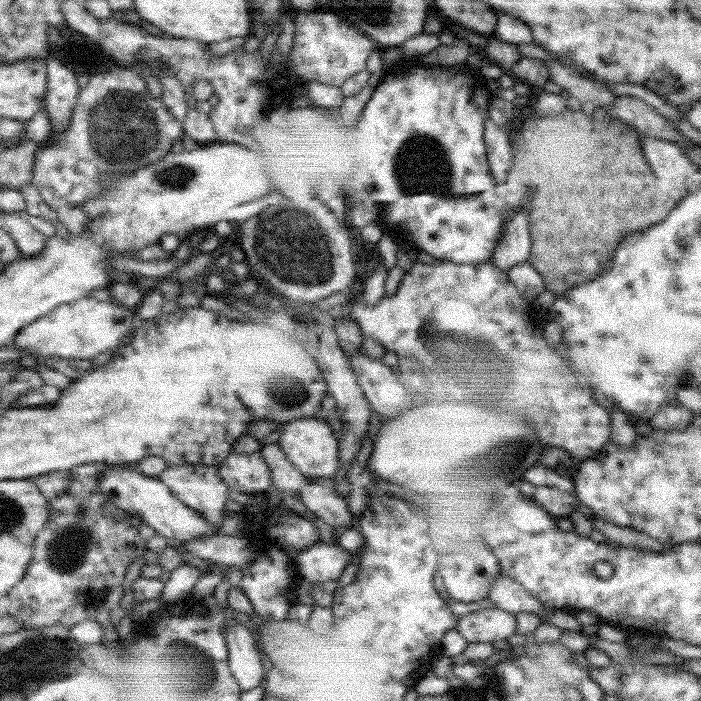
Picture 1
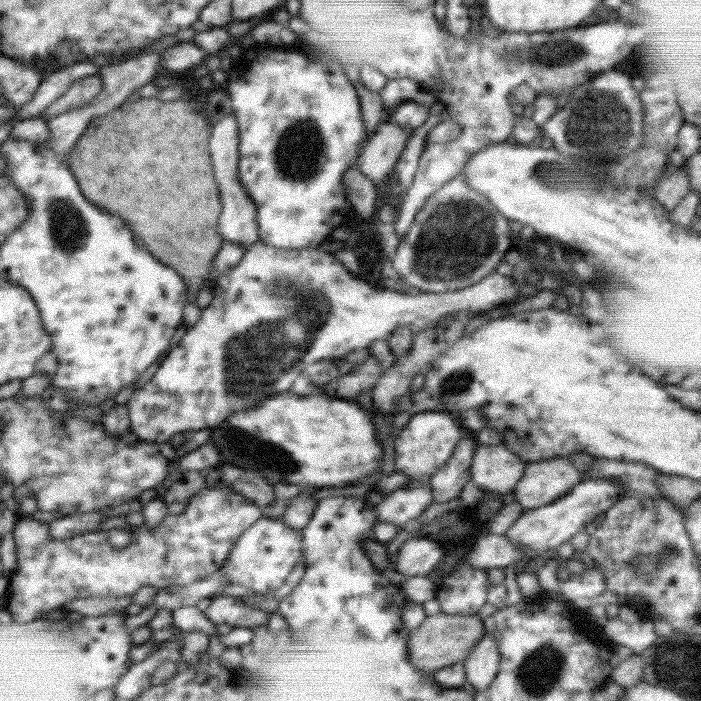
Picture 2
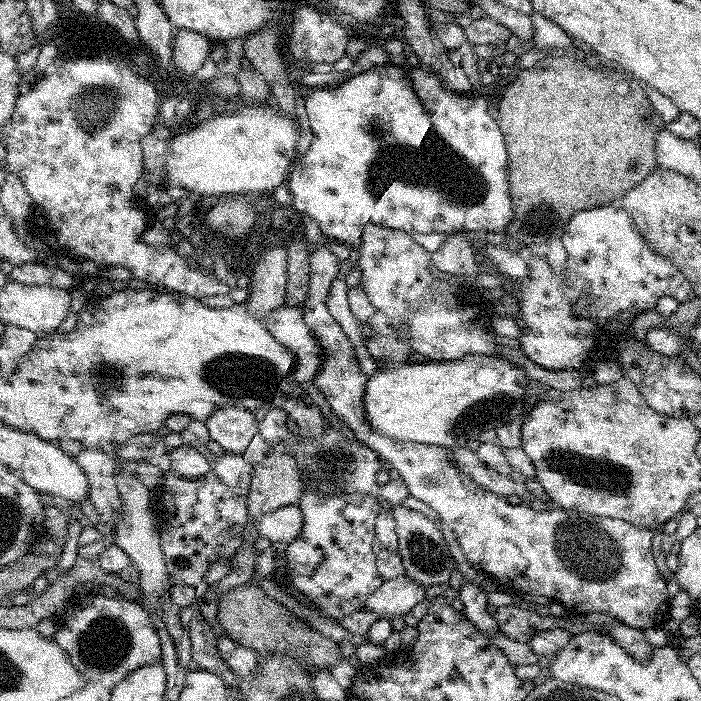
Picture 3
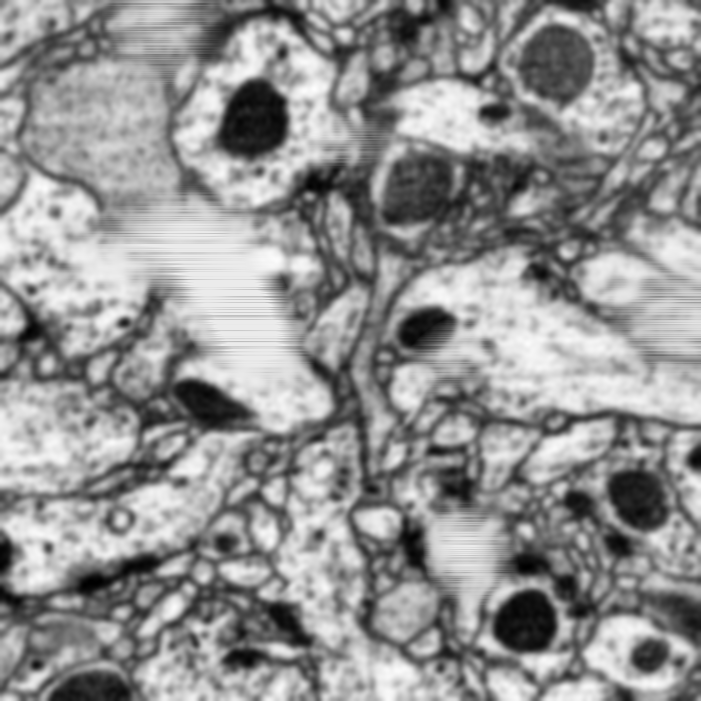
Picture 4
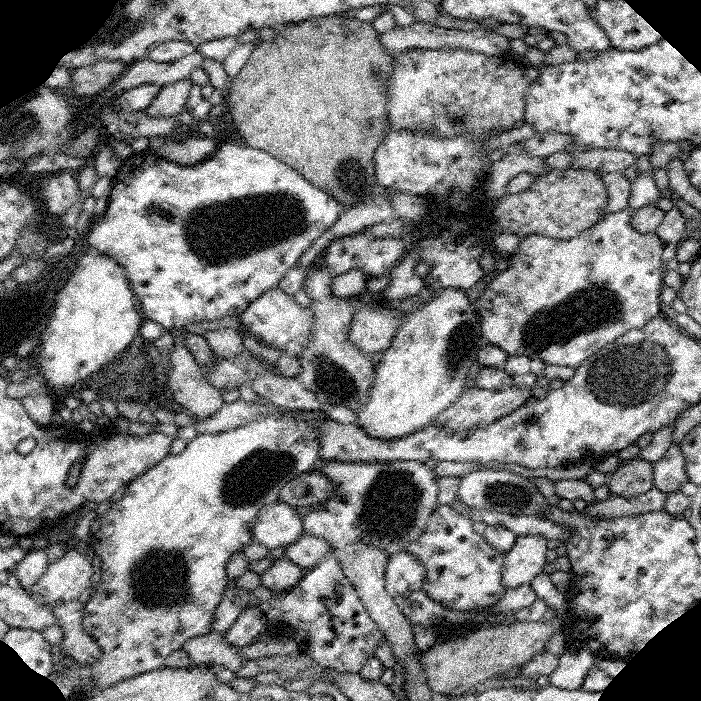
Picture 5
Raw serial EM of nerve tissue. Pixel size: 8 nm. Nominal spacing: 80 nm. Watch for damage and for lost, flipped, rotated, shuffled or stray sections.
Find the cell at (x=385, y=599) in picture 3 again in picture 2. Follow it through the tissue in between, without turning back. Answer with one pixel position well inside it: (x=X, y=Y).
(x=232, y=611)

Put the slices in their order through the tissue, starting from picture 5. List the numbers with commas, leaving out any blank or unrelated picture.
5, 3, 4, 1, 2

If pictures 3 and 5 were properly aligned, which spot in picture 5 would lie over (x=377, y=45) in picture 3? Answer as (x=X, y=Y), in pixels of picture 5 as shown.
(x=101, y=156)

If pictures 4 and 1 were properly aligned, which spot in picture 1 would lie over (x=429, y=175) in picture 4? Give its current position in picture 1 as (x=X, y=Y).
(x=282, y=236)

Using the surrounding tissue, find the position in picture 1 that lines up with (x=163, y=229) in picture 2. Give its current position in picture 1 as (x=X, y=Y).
(x=585, y=247)

